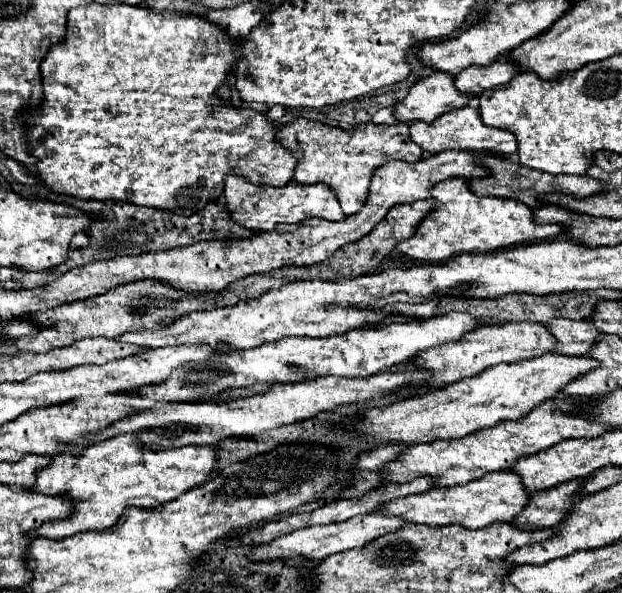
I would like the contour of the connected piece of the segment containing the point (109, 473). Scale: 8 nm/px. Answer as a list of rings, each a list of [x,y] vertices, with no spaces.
[[[114,436],[104,442],[88,446],[82,454],[62,454],[52,458],[52,464],[36,474],[36,492],[64,494],[70,492],[74,498],[74,514],[66,520],[54,520],[42,524],[34,534],[46,538],[66,538],[86,530],[110,528],[120,514],[130,508],[158,508],[194,486],[202,486],[206,478],[216,470],[218,450],[212,446],[182,446],[182,448],[160,448],[146,452],[134,444],[134,436]]]

